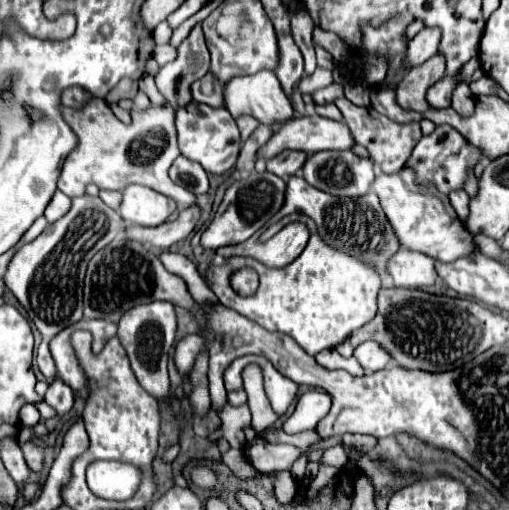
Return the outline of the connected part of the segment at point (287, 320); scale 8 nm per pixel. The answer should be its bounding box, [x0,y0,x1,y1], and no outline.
[205,213,381,355]

